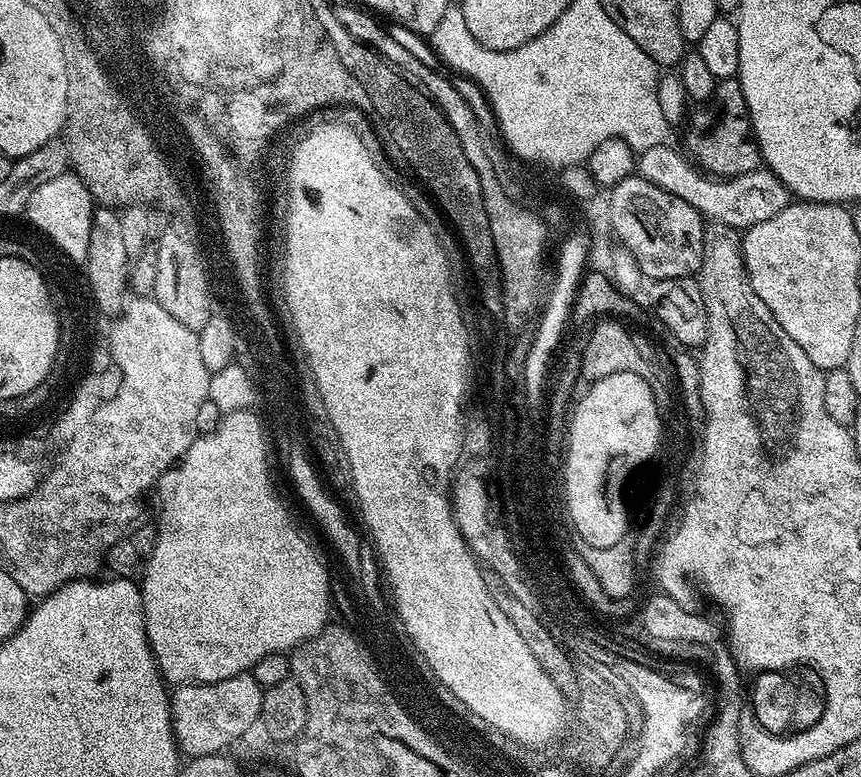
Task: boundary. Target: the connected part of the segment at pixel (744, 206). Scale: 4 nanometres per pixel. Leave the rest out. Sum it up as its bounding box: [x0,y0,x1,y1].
[638,143,790,230]

